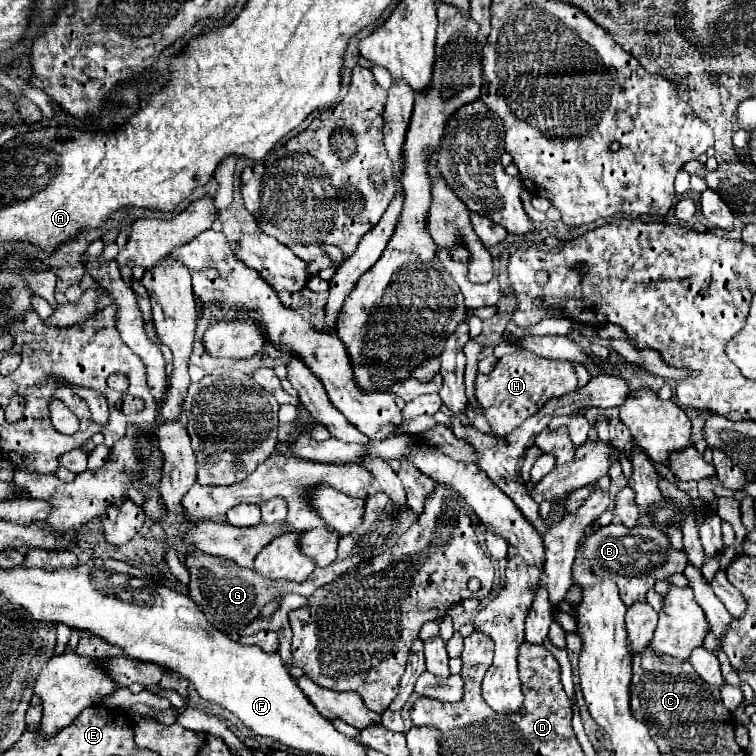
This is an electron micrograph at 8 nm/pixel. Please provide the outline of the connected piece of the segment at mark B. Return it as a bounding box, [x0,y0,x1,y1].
[572,523,688,607]

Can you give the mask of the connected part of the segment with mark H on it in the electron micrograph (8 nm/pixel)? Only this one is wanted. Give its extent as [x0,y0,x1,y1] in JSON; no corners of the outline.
[476,351,578,435]

